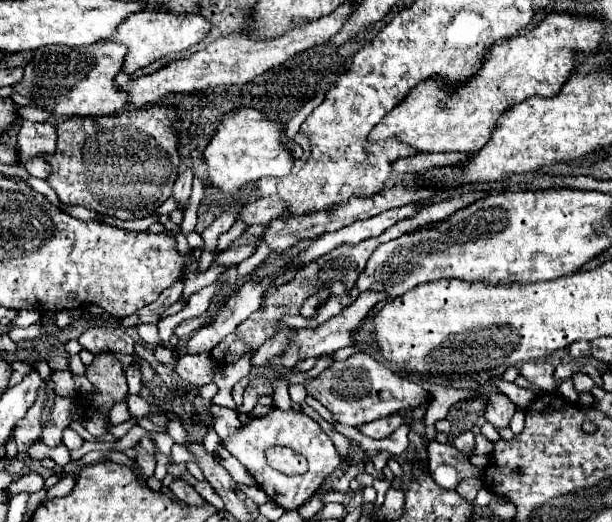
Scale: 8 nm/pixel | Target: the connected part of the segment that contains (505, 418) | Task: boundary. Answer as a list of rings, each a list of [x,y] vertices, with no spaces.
[[[497,391],[493,395],[489,395],[489,405],[487,405],[487,411],[485,411],[485,419],[495,429],[509,427],[513,413],[515,413],[515,405],[507,395],[497,393]]]

